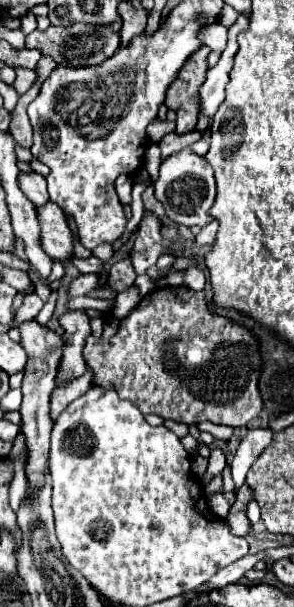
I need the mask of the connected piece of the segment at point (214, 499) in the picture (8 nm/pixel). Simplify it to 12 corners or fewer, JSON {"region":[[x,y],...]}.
{"region":[[211,495],[207,503],[217,517],[225,519],[229,503],[225,497]]}

